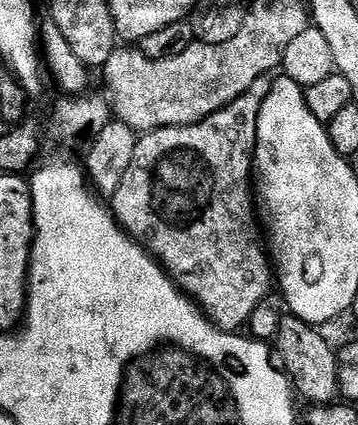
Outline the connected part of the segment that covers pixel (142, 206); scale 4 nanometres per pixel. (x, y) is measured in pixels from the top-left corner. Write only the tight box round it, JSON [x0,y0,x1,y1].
[109,76,273,333]

